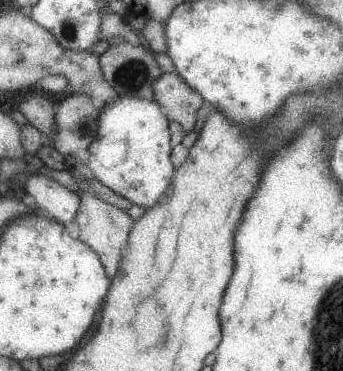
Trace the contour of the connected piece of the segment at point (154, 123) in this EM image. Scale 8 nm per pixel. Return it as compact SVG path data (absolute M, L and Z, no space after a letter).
M118 95L115 100L105 103L99 114L97 136L88 148L90 156L87 169L90 174L115 194L119 194L138 207L149 209L159 204L161 198L167 194L176 169L171 162L173 146L169 123L160 104L155 100Z

